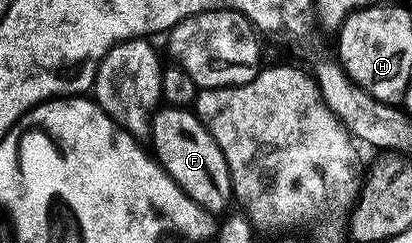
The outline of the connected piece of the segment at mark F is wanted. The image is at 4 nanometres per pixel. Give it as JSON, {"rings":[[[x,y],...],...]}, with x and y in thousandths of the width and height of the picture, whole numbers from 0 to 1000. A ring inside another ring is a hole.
{"rings":[[[376,449],[362,543],[362,564],[374,568],[371,630],[381,663],[413,720],[413,737],[442,778],[442,794],[476,823],[478,848],[512,885],[536,885],[551,860],[546,848],[563,831],[558,695],[544,658],[544,626],[529,605],[519,564],[500,539],[500,519],[468,449],[393,449]]]}

